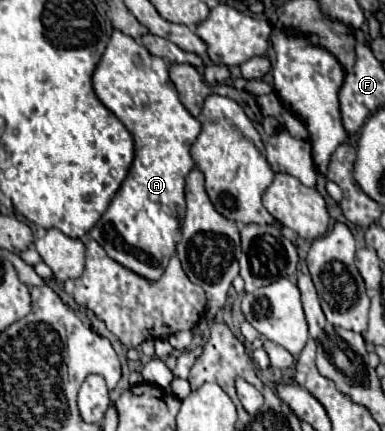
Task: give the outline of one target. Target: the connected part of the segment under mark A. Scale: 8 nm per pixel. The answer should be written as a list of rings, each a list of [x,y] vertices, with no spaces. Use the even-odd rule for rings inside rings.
[[[119,30],[113,32],[95,68],[93,88],[97,98],[131,132],[135,140],[135,160],[105,216],[89,230],[89,236],[125,268],[149,280],[159,280],[181,238],[185,178],[195,166],[189,148],[201,132],[201,122],[181,104],[169,80],[167,62],[151,56],[143,44]]]

